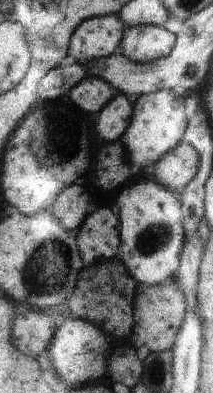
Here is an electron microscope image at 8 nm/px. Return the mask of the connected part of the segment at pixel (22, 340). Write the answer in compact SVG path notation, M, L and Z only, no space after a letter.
M20 306L20 314L16 320L16 346L38 358L54 338L54 324L48 314L28 310L28 306Z

